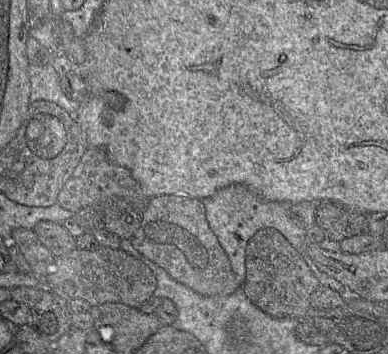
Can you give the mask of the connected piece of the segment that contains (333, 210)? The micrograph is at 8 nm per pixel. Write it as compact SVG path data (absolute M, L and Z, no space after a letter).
M319 201L316 209L316 224L320 226L326 239L341 242L357 235L368 234L368 215L334 201Z

